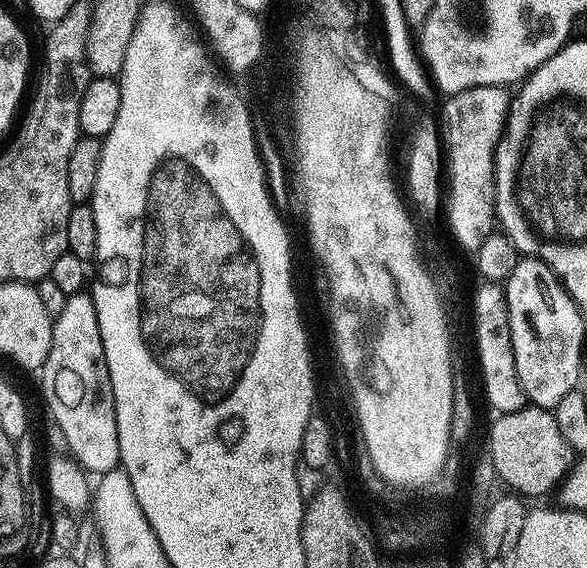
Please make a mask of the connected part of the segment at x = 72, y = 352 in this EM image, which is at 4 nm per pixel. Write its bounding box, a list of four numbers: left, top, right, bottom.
[40,293,119,475]

